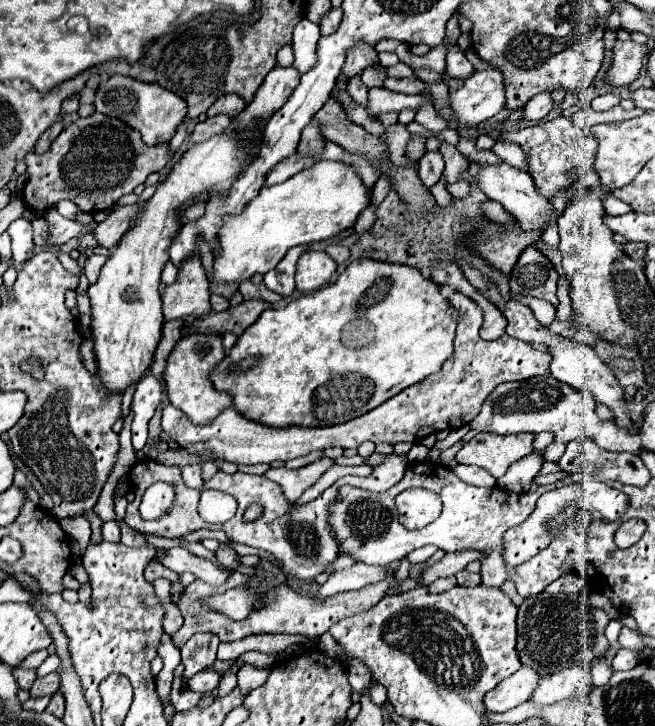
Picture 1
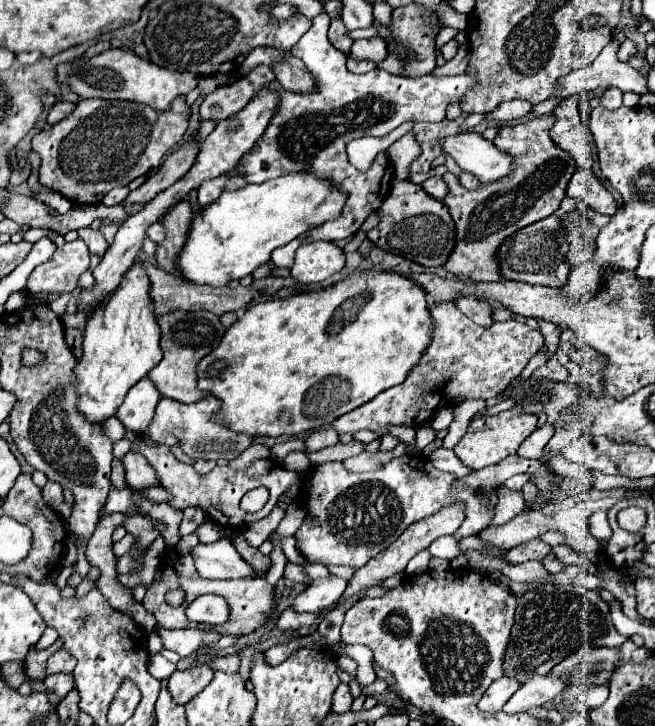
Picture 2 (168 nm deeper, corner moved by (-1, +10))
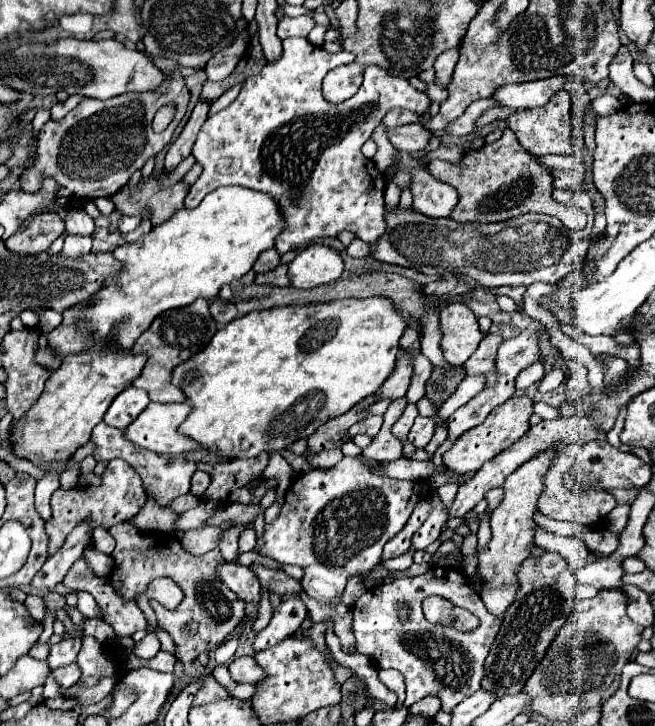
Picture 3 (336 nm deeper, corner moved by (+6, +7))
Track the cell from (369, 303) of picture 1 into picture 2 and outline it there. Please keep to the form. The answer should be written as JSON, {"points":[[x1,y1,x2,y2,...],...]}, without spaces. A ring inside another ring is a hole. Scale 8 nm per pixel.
{"points":[[382,270,380,272,354,272,354,274,346,276,342,282,338,282,336,286,320,290,320,292,292,294,288,298,274,298,274,300,252,304,244,312,244,316,240,320,236,320,226,330,226,334,222,336,218,348,214,348,208,356,204,356,202,362,196,366,198,388,214,394,222,402,220,410,212,416,212,422,220,422,224,428,228,428,236,434,248,434,248,436,258,434,258,436,274,436,274,438,278,438,278,436,298,436,298,434,304,434,304,432,310,432,310,430,316,430,316,428,322,428,322,426,334,422,342,414,366,404,368,400,378,396,382,390,404,382,408,372,412,370,412,366,416,366,416,362,420,360,424,348,428,346,430,330,432,330,432,318,430,318,430,312,428,312,426,294,424,294,424,290,420,290,420,286,416,286,406,276,400,276,400,274,394,274,394,272,382,272]]}

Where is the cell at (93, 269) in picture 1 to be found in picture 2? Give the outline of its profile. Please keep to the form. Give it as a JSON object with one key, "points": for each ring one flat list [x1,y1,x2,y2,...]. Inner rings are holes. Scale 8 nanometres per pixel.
{"points":[[80,228,78,234,80,234,80,238,86,242,86,246,90,248,92,254,102,256,102,254,106,252,108,242,104,240,104,236,102,236,98,230,92,230,92,228]]}

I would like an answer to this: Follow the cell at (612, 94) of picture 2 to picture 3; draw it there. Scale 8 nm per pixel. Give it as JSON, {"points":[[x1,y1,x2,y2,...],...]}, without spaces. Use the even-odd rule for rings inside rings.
{"points":[[599,95,599,97,593,99,593,109,599,115,611,115,617,109,621,109,621,105,619,105,619,99,613,97,613,95]]}

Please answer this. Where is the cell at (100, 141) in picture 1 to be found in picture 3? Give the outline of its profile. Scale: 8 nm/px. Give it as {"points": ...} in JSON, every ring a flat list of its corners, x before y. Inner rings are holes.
{"points":[[179,71,171,73,155,93,127,93,107,101,85,97,61,121,47,121,43,125,37,141,35,167,21,179,21,189,37,193,37,189,41,189,43,181,49,177,59,185,57,197,79,197,87,201,113,197,125,187,129,177,145,165,147,159,171,143,175,127,187,111,187,103,189,89,185,87],[167,103,177,105,175,119,163,133,155,133,151,129,151,121,157,109]]}

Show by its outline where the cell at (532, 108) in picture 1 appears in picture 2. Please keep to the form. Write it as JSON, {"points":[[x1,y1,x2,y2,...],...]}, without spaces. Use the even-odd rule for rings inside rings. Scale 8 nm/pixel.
{"points":[[508,100,500,106,496,106,492,112,486,114,486,120,494,124,506,124,510,122,512,118,524,118,528,112,532,110,532,104,530,102,524,102,524,100]]}

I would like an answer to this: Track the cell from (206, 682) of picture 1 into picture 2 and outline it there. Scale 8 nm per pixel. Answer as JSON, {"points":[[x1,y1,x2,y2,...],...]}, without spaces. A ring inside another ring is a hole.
{"points":[[232,654,232,656,216,658,214,662,210,662,210,666,212,666,212,670,224,670,228,674,236,674,238,668,240,668,240,656]]}

